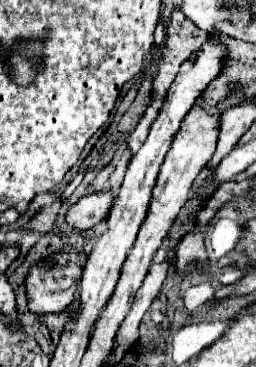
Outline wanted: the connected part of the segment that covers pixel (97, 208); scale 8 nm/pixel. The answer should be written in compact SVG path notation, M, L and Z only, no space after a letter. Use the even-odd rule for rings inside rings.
M89 193L81 197L77 203L69 207L65 213L65 221L69 227L77 231L87 231L95 227L97 223L107 219L107 213L111 209L111 201L115 199L115 193Z

